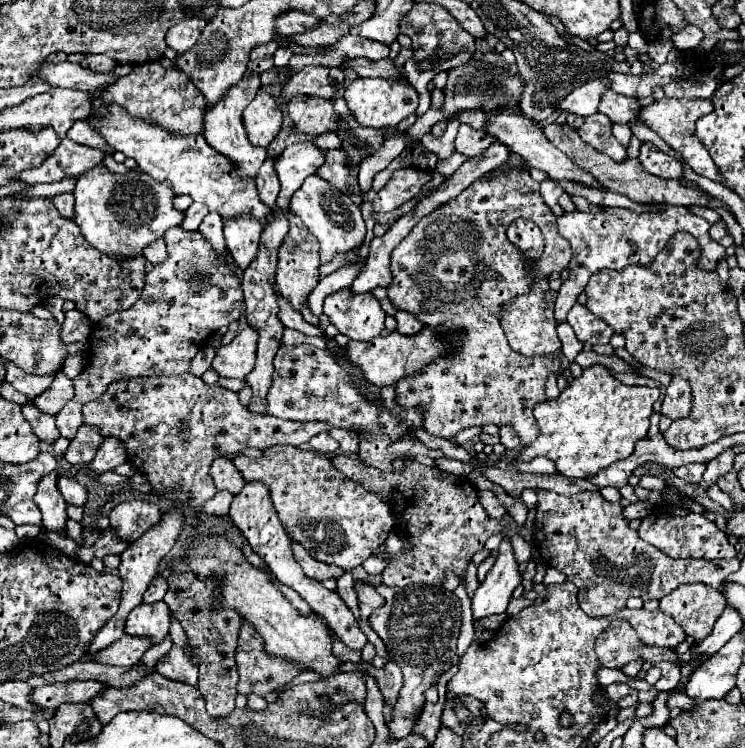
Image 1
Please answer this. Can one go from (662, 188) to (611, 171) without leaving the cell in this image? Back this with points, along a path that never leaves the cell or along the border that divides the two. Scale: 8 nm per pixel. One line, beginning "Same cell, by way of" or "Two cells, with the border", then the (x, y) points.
Same cell, by way of (632, 175)

